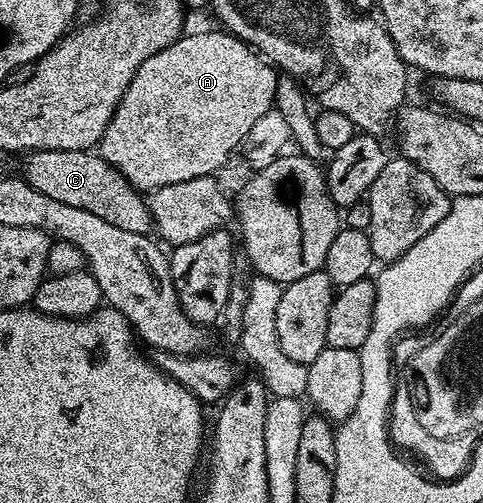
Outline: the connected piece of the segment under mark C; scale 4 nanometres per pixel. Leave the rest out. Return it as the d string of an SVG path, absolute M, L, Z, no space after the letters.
M35 150L24 155L25 163L22 164L20 173L25 181L35 188L35 192L43 192L43 196L51 196L51 200L60 200L63 204L71 204L71 208L83 208L83 212L92 212L94 216L100 216L102 220L107 220L107 224L115 224L115 228L124 228L126 232L139 232L140 234L149 234L154 229L153 217L149 211L148 201L143 197L142 191L136 190L126 178L121 175L113 166L107 164L100 156L100 153L90 152L88 150Z

